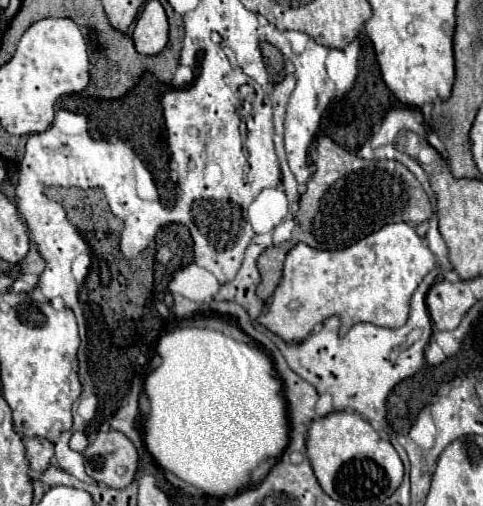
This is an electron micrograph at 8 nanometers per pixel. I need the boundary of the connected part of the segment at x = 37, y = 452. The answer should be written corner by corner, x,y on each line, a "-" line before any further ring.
23,436
23,444
27,450
29,468
35,472
43,472
53,460
53,444
47,438
27,438

